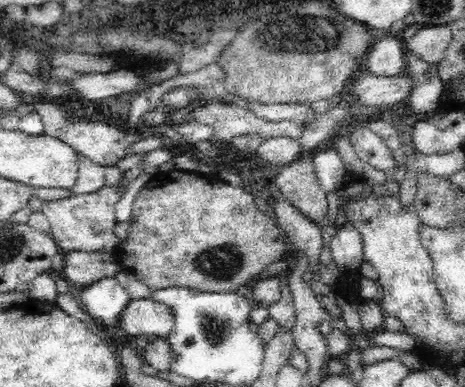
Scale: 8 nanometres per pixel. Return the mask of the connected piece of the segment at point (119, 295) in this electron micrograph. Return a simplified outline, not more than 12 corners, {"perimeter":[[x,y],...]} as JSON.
{"perimeter":[[116,277],[84,287],[80,301],[92,321],[122,331],[132,299]]}

